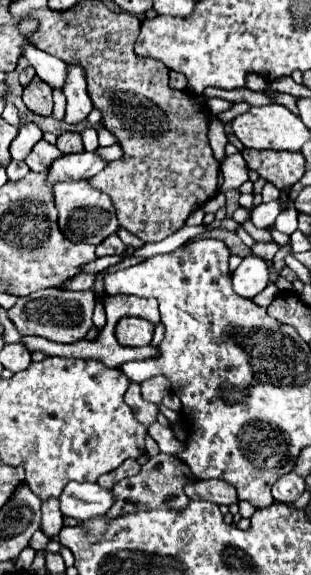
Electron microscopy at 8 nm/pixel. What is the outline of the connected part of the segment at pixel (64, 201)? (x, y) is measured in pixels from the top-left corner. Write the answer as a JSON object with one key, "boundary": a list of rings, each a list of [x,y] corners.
{"boundary":[[[75,180],[75,182],[59,182],[55,184],[55,204],[59,210],[59,228],[65,234],[65,238],[73,240],[75,244],[101,244],[107,236],[117,234],[121,228],[113,202],[107,194],[95,190],[87,180]]]}

